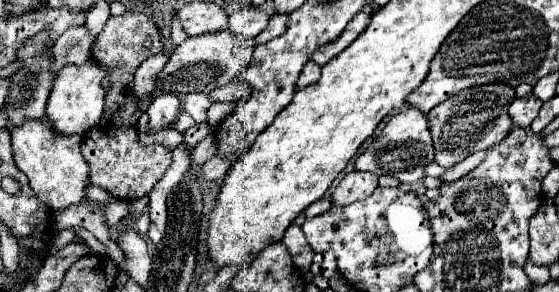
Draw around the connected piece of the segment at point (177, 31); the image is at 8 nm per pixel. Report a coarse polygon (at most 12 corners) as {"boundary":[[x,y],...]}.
{"boundary":[[173,17],[171,35],[163,55],[169,55],[187,33],[183,31],[177,17]]}

